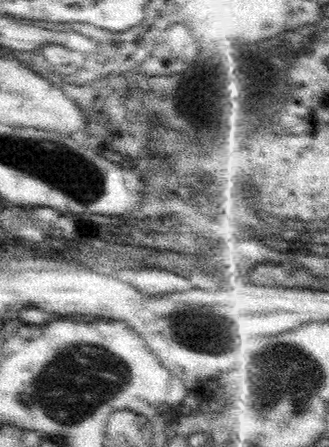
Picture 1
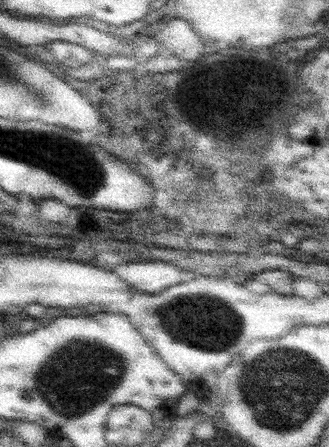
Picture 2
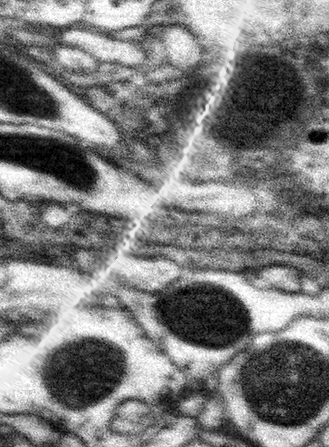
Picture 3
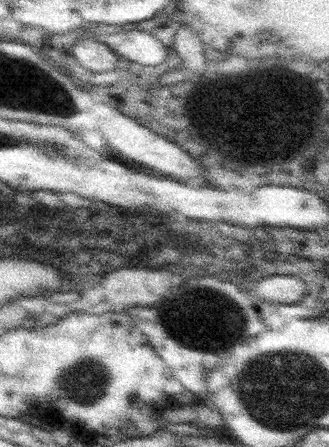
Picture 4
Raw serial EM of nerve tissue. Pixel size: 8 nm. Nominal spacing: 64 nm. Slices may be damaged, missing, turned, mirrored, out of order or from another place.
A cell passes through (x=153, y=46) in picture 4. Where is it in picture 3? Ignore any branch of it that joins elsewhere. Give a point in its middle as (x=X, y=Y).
(x=130, y=54)

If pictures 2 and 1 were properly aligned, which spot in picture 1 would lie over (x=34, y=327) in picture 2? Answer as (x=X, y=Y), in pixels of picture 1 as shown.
(x=34, y=333)

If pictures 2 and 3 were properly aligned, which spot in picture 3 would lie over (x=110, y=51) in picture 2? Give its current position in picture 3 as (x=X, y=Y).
(x=107, y=56)

